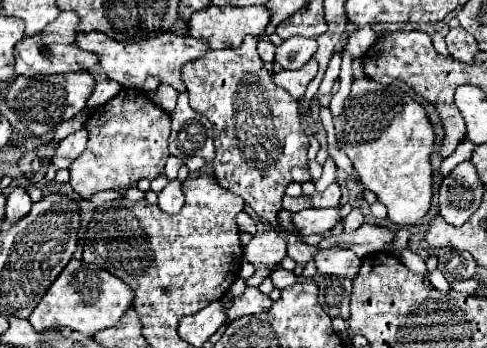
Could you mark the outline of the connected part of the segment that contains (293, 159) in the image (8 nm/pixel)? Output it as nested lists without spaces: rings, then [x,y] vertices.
[[[248,37],[238,49],[208,51],[204,57],[182,67],[182,79],[188,87],[192,107],[212,123],[216,147],[212,169],[218,183],[234,195],[240,195],[262,219],[266,219],[268,223],[276,223],[278,211],[282,209],[280,201],[284,197],[284,187],[292,181],[304,183],[310,179],[306,167],[306,151],[310,141],[300,129],[298,101],[294,101],[284,89],[274,85],[272,75],[264,69],[262,59],[258,57],[256,43],[258,39]]]

